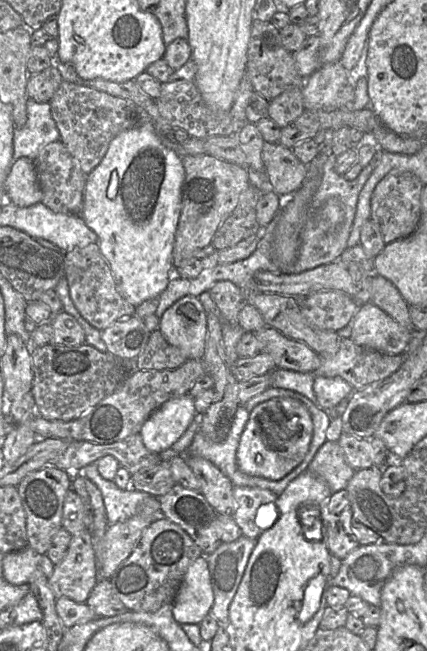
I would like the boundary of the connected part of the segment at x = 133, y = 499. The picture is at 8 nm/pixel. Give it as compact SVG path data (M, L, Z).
M97 462L82 468L82 473L100 490L109 524L125 521L136 515L157 514L164 517L159 499L132 488L120 489L114 481L104 479L97 470Z

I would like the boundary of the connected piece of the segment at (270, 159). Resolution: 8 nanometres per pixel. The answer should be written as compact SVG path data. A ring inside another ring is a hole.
M265 142L262 148L264 170L271 189L278 195L293 195L303 184L308 166L279 143Z

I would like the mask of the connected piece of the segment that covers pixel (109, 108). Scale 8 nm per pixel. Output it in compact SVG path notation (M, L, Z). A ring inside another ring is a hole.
M62 80L49 103L52 118L60 134L60 141L86 175L101 162L115 136L124 130L139 128L146 124L151 124L161 143L180 157L206 153L203 139L189 136L185 141L179 142L170 134L173 127L169 124L157 123L142 107L133 101L112 96L91 87Z

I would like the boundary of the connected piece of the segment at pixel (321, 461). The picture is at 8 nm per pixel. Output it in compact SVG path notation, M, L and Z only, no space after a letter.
M326 441L306 471L323 479L333 494L346 489L356 470L348 465L338 441Z

